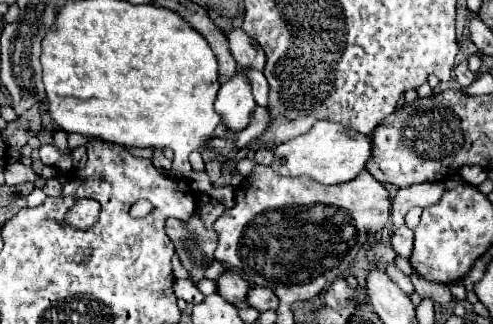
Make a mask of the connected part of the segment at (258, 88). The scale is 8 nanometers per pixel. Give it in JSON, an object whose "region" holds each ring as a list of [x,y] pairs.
{"region":[[[241,68],[241,70],[245,72],[245,76],[247,76],[249,84],[251,84],[251,92],[253,92],[255,102],[265,108],[267,106],[267,96],[269,96],[269,84],[267,84],[263,72],[251,70],[251,68]]]}

